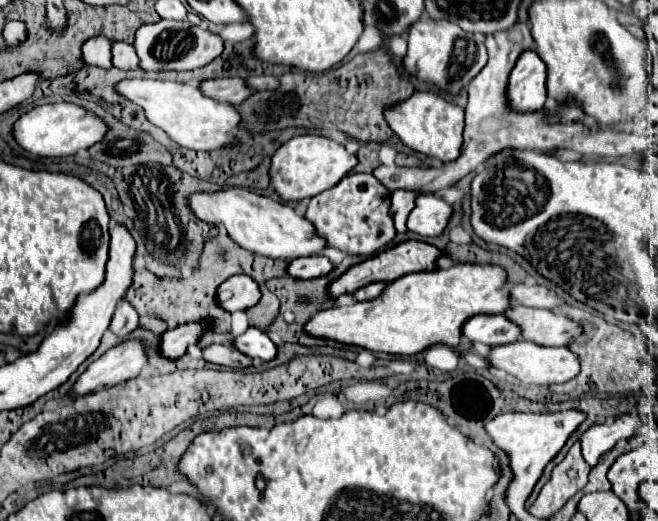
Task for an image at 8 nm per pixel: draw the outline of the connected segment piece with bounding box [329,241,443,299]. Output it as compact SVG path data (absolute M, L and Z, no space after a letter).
M405 241L405 243L399 243L397 247L387 249L385 253L379 253L379 255L375 255L375 257L371 257L371 259L355 265L355 267L351 267L347 273L343 273L337 281L333 281L329 285L329 297L331 299L337 299L343 293L353 293L353 291L365 287L367 283L375 283L375 281L389 283L389 281L395 281L397 277L403 277L407 273L417 273L417 271L425 271L425 269L427 271L429 269L433 271L435 269L435 259L439 255L443 255L443 253L437 247L427 245L427 243L421 243L421 241Z

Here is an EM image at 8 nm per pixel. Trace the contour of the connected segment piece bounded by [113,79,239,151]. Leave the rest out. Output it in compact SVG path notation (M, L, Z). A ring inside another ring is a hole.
M123 79L113 87L123 99L139 105L149 123L163 129L175 143L187 149L211 151L235 143L235 129L239 123L237 109L229 103L217 103L205 95L197 85L183 85L155 79Z

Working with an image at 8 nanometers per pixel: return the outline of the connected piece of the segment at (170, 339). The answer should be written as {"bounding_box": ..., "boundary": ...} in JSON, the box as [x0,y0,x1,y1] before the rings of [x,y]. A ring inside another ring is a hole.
{"bounding_box":[161,321,209,359],"boundary":[[[209,321],[203,323],[187,323],[175,329],[169,329],[161,335],[161,351],[169,359],[181,357],[189,345],[197,345],[199,339],[209,331]]]}

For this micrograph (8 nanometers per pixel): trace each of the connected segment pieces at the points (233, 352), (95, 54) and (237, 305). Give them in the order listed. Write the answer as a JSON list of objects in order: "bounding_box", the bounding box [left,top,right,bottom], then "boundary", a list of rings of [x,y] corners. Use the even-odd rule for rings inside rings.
[{"bounding_box":[203,345,253,369],"boundary":[[[211,345],[211,347],[203,349],[203,357],[209,363],[223,365],[223,367],[229,367],[229,369],[249,369],[249,367],[253,367],[251,357],[243,355],[239,349],[223,347],[223,345]]]},{"bounding_box":[81,35,111,69],"boundary":[[[95,35],[95,37],[89,37],[81,51],[83,51],[83,61],[89,63],[89,65],[97,65],[97,67],[103,67],[103,69],[111,69],[111,55],[109,55],[109,39],[103,37],[103,35]]]},{"bounding_box":[217,275,261,313],"boundary":[[[233,275],[233,277],[229,277],[219,287],[219,295],[217,295],[217,301],[229,313],[239,311],[239,309],[249,309],[249,307],[257,305],[259,299],[261,299],[259,285],[253,279],[249,279],[249,275]]]}]

